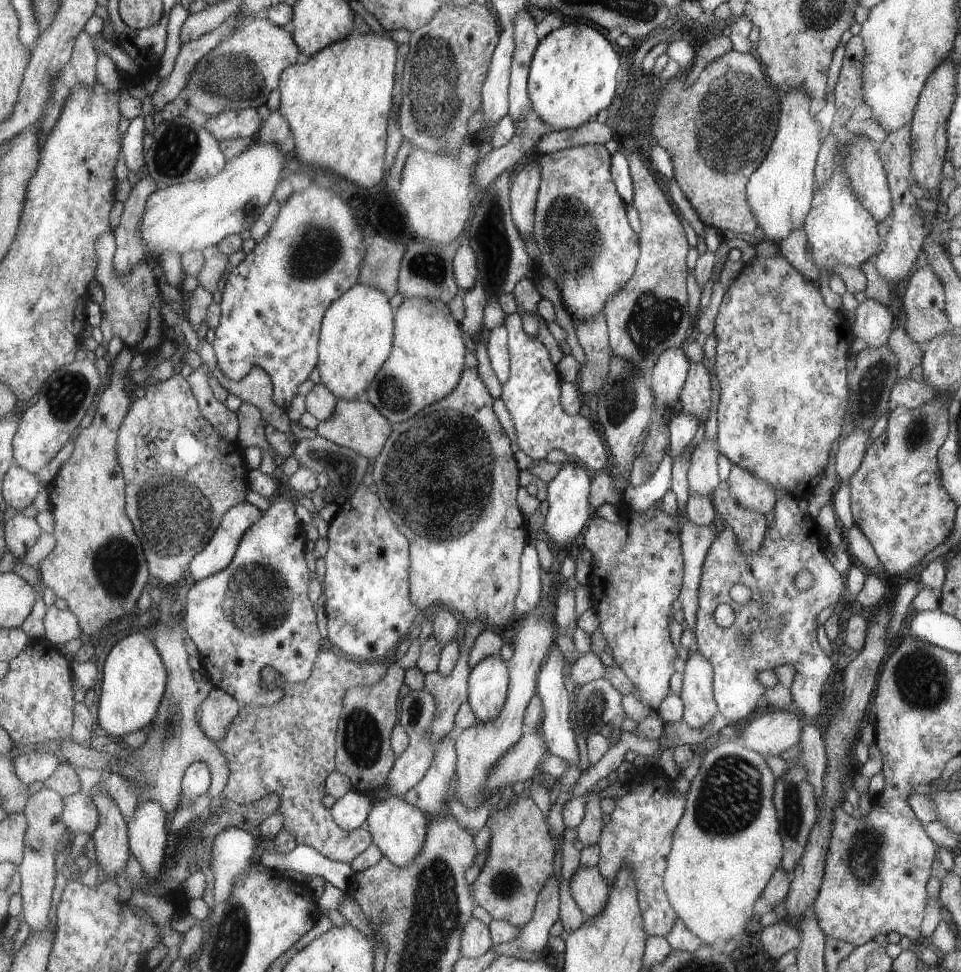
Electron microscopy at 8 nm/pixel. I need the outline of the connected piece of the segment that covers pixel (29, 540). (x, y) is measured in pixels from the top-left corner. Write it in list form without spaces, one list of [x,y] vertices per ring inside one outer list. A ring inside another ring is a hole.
[[[18,512],[6,522],[4,529],[6,545],[19,558],[25,556],[44,534],[39,522],[35,519]]]

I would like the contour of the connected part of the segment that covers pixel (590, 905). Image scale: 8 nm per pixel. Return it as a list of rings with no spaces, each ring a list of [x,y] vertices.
[[[596,866],[593,868],[581,868],[572,877],[569,884],[573,898],[577,905],[583,910],[586,918],[597,917],[607,904],[610,887],[597,872]]]

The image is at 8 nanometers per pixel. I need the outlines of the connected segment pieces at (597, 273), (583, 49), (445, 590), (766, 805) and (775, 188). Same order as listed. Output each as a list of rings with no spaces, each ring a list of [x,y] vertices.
[[[583,144],[551,152],[542,155],[539,164],[543,168],[543,182],[537,200],[533,235],[543,252],[541,264],[557,285],[575,326],[583,320],[594,318],[630,281],[637,268],[637,254],[641,253],[641,248],[635,244],[637,236],[627,224],[625,204],[619,198],[613,176],[610,175],[610,152],[603,145]]]
[[[587,21],[561,26],[545,36],[535,52],[529,78],[529,96],[533,102],[533,115],[551,124],[555,130],[579,128],[591,116],[611,104],[617,88],[617,54],[611,44],[595,32]]]
[[[477,366],[475,368],[466,368],[463,377],[459,380],[459,385],[455,386],[455,390],[440,402],[430,405],[427,409],[421,410],[409,421],[403,423],[393,423],[391,437],[385,448],[379,456],[376,457],[375,468],[375,485],[378,487],[377,495],[381,498],[383,506],[390,512],[391,519],[397,524],[397,527],[410,540],[410,584],[411,596],[413,596],[415,604],[419,604],[419,610],[427,611],[429,607],[437,609],[444,605],[455,611],[459,617],[463,618],[467,623],[475,622],[477,618],[485,620],[485,629],[495,627],[500,631],[505,631],[509,624],[514,624],[515,598],[519,592],[519,574],[521,574],[521,556],[525,546],[530,542],[530,523],[525,522],[524,513],[518,504],[519,491],[519,464],[517,458],[513,454],[511,448],[511,438],[507,436],[505,428],[501,426],[495,410],[493,410],[495,398],[489,394],[489,388],[483,384],[483,380],[479,378]]]
[[[715,738],[700,749],[703,760],[686,793],[685,813],[675,826],[669,857],[665,858],[663,892],[683,926],[705,946],[715,940],[725,942],[741,934],[752,915],[754,902],[761,897],[765,884],[781,866],[781,824],[775,816],[775,778],[761,754],[743,747],[738,741]]]
[[[801,88],[783,93],[779,106],[779,129],[769,153],[763,158],[762,165],[754,171],[746,183],[746,198],[759,220],[763,235],[772,243],[786,238],[787,234],[803,225],[810,211],[813,194],[813,164],[819,150],[817,124],[807,114],[809,95]]]

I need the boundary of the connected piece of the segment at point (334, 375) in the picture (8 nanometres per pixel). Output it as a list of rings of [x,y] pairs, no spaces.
[[[357,282],[341,298],[331,302],[331,307],[327,310],[322,323],[318,370],[320,382],[325,382],[338,398],[356,400],[365,397],[371,382],[374,382],[377,374],[382,370],[383,364],[391,357],[396,330],[396,311],[391,308],[390,299],[390,295],[385,290],[379,290],[379,286],[369,286],[369,284]]]

